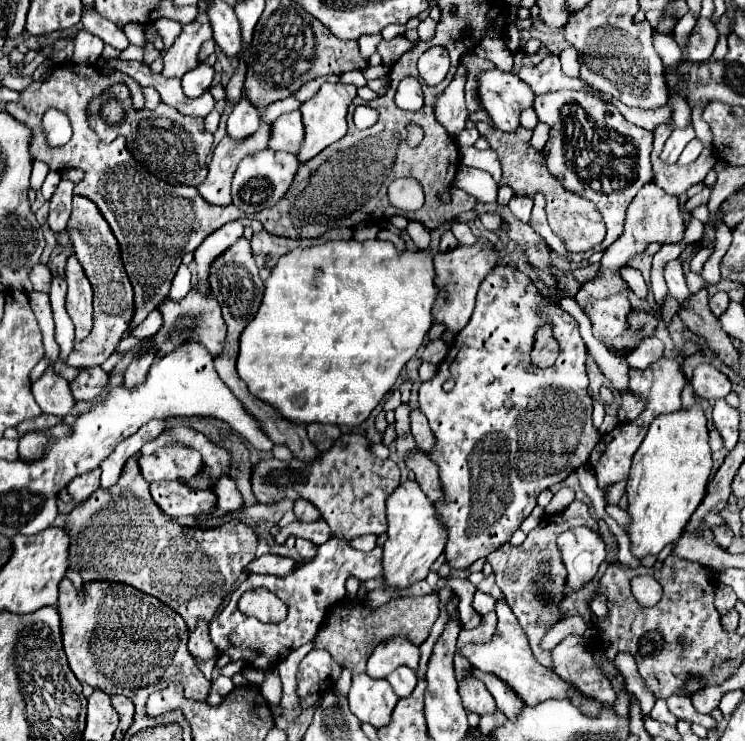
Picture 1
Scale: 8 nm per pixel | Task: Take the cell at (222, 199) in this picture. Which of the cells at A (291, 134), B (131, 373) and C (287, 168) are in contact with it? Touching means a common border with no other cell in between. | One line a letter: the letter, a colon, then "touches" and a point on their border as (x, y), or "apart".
A: touches (270, 134)
B: apart
C: touches (236, 170)

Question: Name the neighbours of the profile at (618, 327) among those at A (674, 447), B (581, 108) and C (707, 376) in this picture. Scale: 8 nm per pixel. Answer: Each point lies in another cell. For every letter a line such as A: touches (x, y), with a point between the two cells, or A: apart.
A: apart
B: touches (624, 214)
C: apart

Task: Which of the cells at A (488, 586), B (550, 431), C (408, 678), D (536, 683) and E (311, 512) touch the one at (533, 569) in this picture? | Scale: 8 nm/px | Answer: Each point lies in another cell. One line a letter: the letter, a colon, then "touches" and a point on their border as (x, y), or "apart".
A: touches (497, 585)
B: touches (496, 548)
C: apart
D: touches (525, 635)
E: apart

